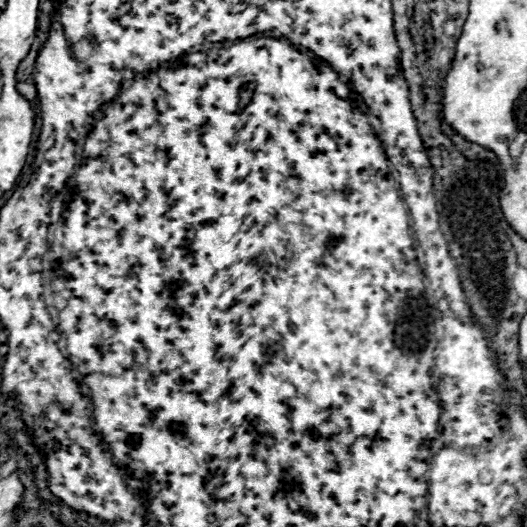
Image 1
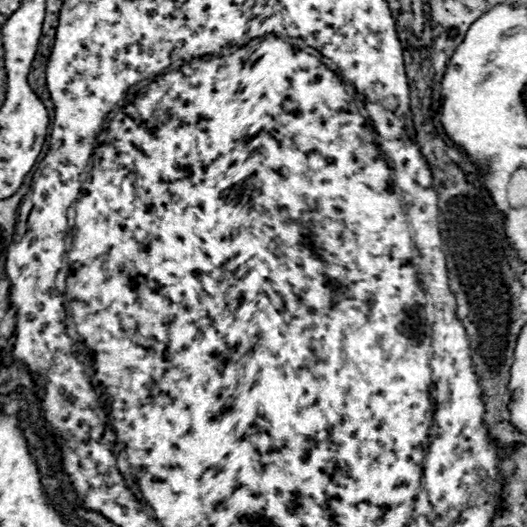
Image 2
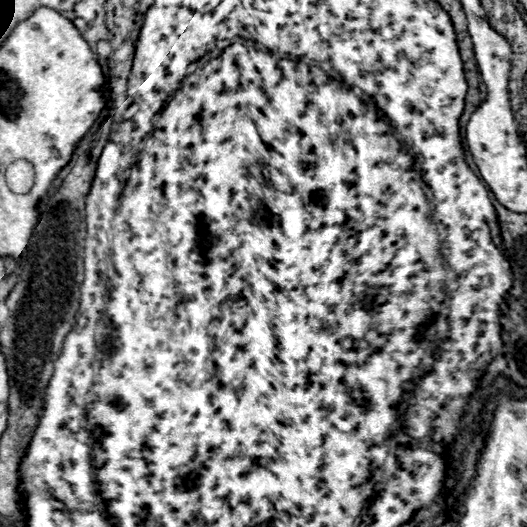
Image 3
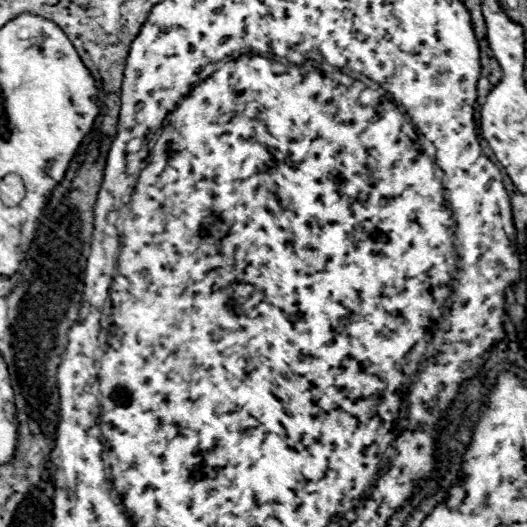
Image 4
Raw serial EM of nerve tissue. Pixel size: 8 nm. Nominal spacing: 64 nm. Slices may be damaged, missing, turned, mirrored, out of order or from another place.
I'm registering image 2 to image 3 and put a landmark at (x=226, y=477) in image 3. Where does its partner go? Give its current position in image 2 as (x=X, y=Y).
(x=300, y=471)

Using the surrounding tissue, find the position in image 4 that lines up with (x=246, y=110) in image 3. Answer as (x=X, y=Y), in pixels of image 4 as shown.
(x=263, y=108)

